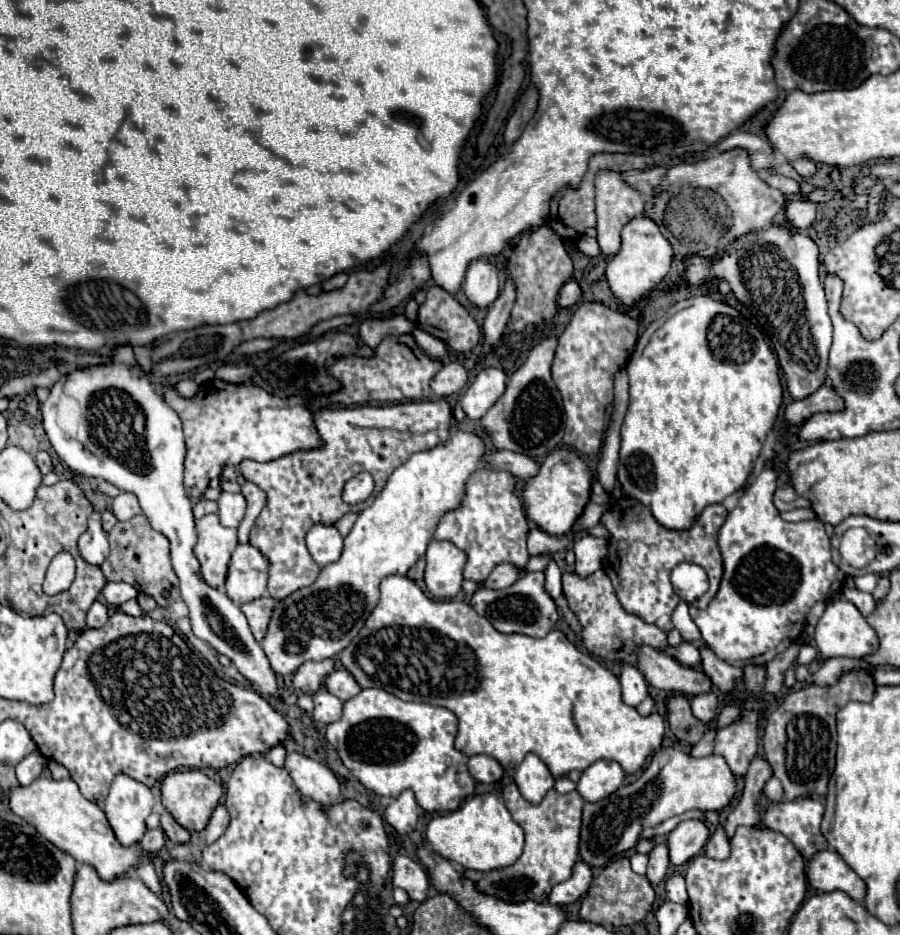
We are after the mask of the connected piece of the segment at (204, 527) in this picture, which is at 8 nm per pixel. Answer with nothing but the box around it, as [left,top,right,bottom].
[194,515,236,589]

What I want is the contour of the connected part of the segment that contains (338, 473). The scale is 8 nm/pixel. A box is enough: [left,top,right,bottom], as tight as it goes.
[242,399,452,599]

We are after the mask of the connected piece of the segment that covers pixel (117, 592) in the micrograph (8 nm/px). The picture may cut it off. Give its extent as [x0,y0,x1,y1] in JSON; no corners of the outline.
[102,583,138,607]

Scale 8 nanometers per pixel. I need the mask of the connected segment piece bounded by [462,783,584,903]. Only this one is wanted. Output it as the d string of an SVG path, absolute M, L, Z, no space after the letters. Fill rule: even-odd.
M514 783L506 785L504 791L504 803L506 809L510 811L512 819L524 829L526 833L526 843L520 859L512 863L510 867L494 869L494 871L462 871L466 879L470 879L480 893L494 895L502 901L510 903L522 903L522 901L538 901L542 903L550 889L556 883L562 883L570 877L572 867L578 859L578 841L580 841L580 815L582 815L582 805L584 799L580 797L578 791L560 795L554 789L548 791L548 795L542 799L540 805L528 803L518 787Z

